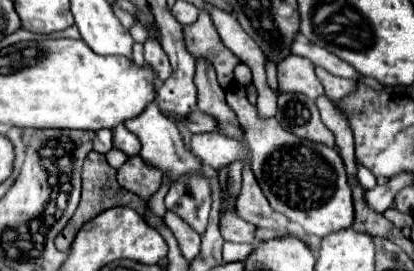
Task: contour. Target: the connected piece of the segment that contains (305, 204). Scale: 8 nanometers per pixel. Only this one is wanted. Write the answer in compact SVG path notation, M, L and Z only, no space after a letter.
M239 82L227 88L227 104L247 130L245 142L251 150L251 168L273 210L297 222L311 244L318 248L325 236L351 228L353 200L339 152L325 144L301 140L291 132L285 132L275 118L261 118L257 106L247 100L245 86Z

